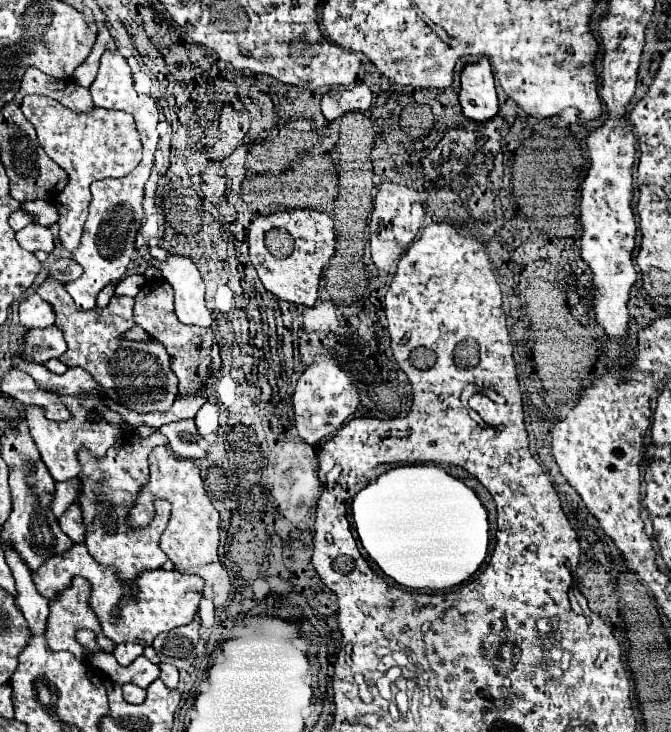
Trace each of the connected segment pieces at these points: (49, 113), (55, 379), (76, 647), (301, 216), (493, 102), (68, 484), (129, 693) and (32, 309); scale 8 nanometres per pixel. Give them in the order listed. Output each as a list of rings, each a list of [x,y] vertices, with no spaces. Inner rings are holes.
[[[27,96],[23,100],[23,114],[35,126],[37,138],[49,158],[69,174],[69,182],[57,198],[57,226],[61,246],[73,252],[79,246],[87,218],[91,182],[103,178],[121,178],[129,174],[141,160],[141,142],[135,130],[133,116],[123,110],[101,110],[97,106],[89,112],[79,114],[65,108],[57,100],[51,100],[49,96]],[[71,134],[73,138],[67,138]]]
[[[21,354],[15,356],[15,366],[19,370],[25,370],[29,376],[33,376],[35,384],[41,388],[41,390],[49,390],[49,392],[55,392],[55,394],[83,394],[83,392],[91,392],[91,390],[97,390],[101,396],[103,396],[103,390],[101,386],[97,386],[97,382],[91,378],[89,372],[81,370],[79,366],[73,366],[73,368],[67,368],[61,360],[57,358],[51,358],[49,362],[45,362],[45,366],[51,370],[45,370],[43,364],[37,364],[37,362],[29,362],[25,360]]]
[[[77,576],[71,580],[71,586],[67,586],[53,600],[49,600],[49,618],[47,618],[47,628],[45,628],[45,640],[47,640],[49,650],[67,650],[67,652],[73,652],[77,660],[85,660],[87,652],[77,642],[75,634],[77,634],[77,630],[93,630],[99,648],[103,652],[113,652],[115,644],[109,642],[109,638],[105,638],[95,610],[89,608],[89,592],[91,592],[89,582],[85,582],[85,578],[81,578],[81,576]]]
[[[283,210],[275,212],[269,216],[259,216],[257,220],[251,222],[247,230],[247,240],[249,240],[249,258],[251,264],[255,266],[263,286],[277,298],[293,302],[293,304],[303,304],[303,306],[313,306],[317,300],[317,288],[319,288],[319,274],[323,266],[329,262],[329,258],[335,252],[335,230],[333,230],[333,220],[317,210]],[[273,228],[283,228],[287,230],[293,240],[295,240],[295,250],[287,258],[275,258],[267,252],[263,238],[265,232]]]
[[[483,56],[475,64],[465,64],[461,70],[459,100],[463,114],[475,122],[485,122],[497,114],[497,92],[489,60]]]
[[[71,478],[65,482],[55,482],[55,494],[51,500],[51,510],[55,514],[55,518],[61,518],[61,514],[79,498],[79,490],[81,490],[81,482],[79,478]]]
[[[125,684],[123,686],[123,698],[129,704],[141,704],[145,700],[145,690],[139,686],[133,686],[133,684]]]
[[[29,294],[19,304],[19,318],[21,318],[21,324],[27,328],[49,328],[55,324],[53,306],[41,300],[39,294]]]

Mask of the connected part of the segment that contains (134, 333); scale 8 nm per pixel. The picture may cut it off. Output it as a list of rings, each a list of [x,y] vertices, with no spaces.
[[[135,324],[131,330],[127,330],[127,332],[123,334],[123,338],[125,338],[125,340],[137,340],[137,342],[149,342],[149,340],[151,340],[151,336],[149,336],[139,324]]]

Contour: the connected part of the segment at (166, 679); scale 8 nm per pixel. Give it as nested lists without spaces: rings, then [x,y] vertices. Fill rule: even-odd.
[[[159,664],[161,666],[161,680],[163,680],[163,684],[167,686],[167,688],[177,688],[177,684],[179,684],[179,672],[177,672],[177,668],[175,666],[171,666],[171,664]]]

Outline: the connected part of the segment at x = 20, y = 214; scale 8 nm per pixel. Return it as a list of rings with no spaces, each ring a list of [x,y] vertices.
[[[17,210],[17,212],[13,212],[13,214],[9,216],[9,224],[11,224],[11,228],[13,228],[15,232],[21,230],[21,228],[25,228],[25,226],[29,226],[31,222],[35,222],[35,216],[29,214],[27,210]]]

